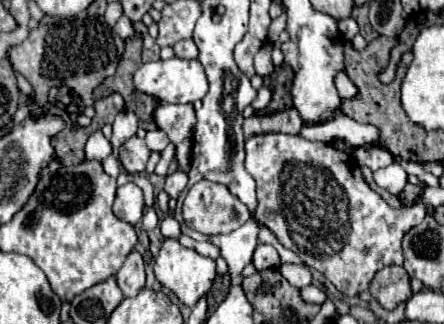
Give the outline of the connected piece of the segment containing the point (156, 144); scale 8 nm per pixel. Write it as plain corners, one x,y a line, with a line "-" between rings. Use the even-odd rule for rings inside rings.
152,130
146,134
146,144
150,150
156,150
156,152
162,152
166,146
168,146
168,136
162,132
162,130

